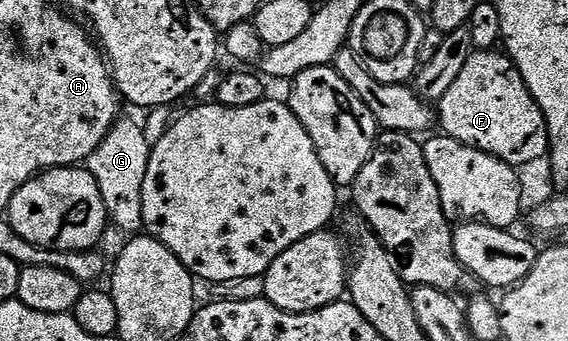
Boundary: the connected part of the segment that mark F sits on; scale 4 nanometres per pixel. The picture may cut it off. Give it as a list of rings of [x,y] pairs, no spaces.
[[[499,50],[489,52],[472,51],[469,62],[461,69],[461,75],[449,86],[445,98],[437,102],[437,124],[452,140],[461,142],[470,148],[481,150],[490,156],[496,156],[498,160],[504,160],[506,164],[520,166],[519,164],[531,164],[548,155],[547,123],[543,117],[543,111],[537,106],[537,102],[529,94],[521,74],[515,69],[515,63],[510,56]]]

